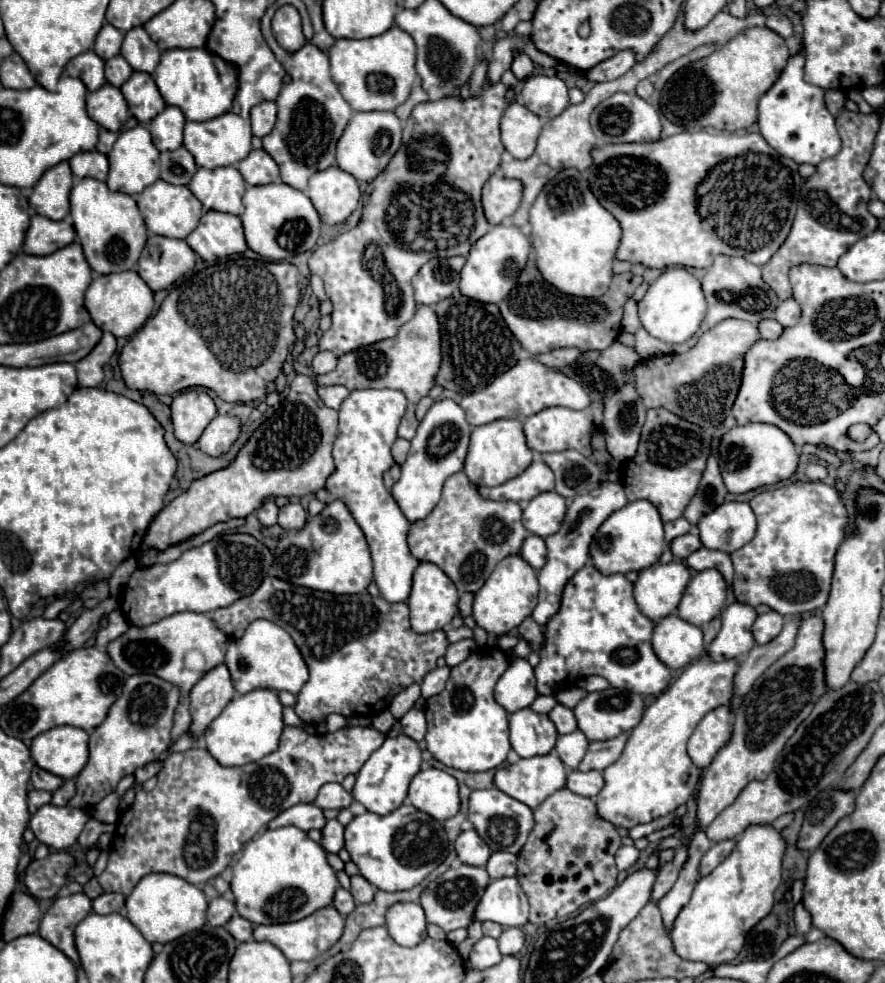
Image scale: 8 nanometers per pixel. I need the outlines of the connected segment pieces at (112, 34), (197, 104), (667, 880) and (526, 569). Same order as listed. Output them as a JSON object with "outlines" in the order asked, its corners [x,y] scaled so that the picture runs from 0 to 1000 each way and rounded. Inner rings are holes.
{"outlines":[[[[118,23],[118,27],[113,30],[113,34],[108,38],[106,52],[108,52],[108,56],[113,56],[120,62],[120,60],[136,54],[138,42],[140,42],[140,34],[136,30],[127,27],[124,23]]],[[[190,50],[183,54],[181,66],[174,72],[174,82],[190,107],[206,111],[215,123],[235,123],[253,117],[262,109],[262,101],[269,89],[267,68],[253,64],[235,50]]],[[[777,860],[764,862],[762,872],[759,872],[755,878],[750,878],[750,880],[746,882],[746,886],[744,886],[741,898],[739,898],[739,902],[737,902],[737,915],[739,915],[739,917],[748,915],[748,913],[759,904],[759,900],[762,900],[764,894],[766,894],[768,884],[773,882],[775,876],[777,876]]],[[[576,565],[574,569],[567,569],[560,575],[547,597],[538,603],[533,626],[545,640],[558,646],[567,646],[583,640],[603,622],[606,613],[608,613],[606,581],[588,565]]]]}

